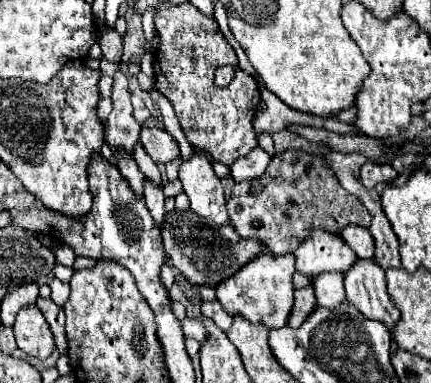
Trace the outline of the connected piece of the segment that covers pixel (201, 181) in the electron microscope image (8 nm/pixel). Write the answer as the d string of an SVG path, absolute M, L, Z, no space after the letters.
M193 155L189 161L183 161L179 169L179 179L191 201L193 213L219 225L229 223L221 181L205 155Z

